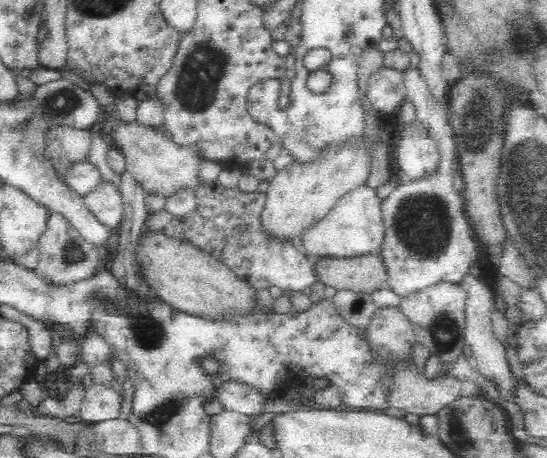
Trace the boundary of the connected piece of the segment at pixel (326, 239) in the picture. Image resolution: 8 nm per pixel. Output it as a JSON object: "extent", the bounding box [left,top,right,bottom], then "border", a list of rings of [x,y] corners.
{"extent":[300,185,386,259],"border":[[[364,185],[345,193],[326,215],[300,231],[300,240],[306,255],[316,255],[318,259],[334,257],[354,257],[364,253],[378,253],[385,243],[386,230],[383,222],[381,201],[377,192]]]}

